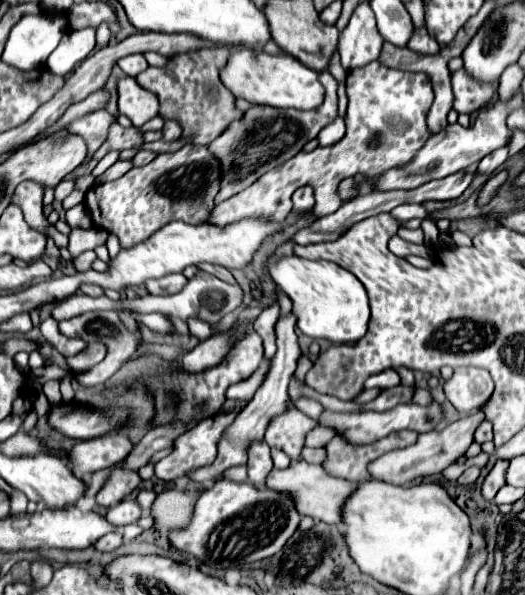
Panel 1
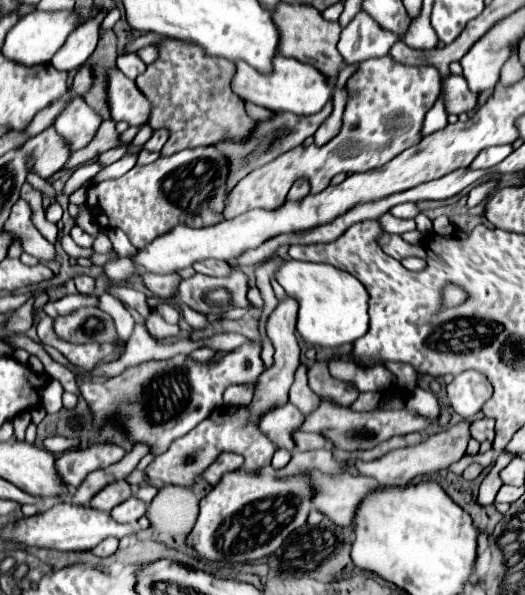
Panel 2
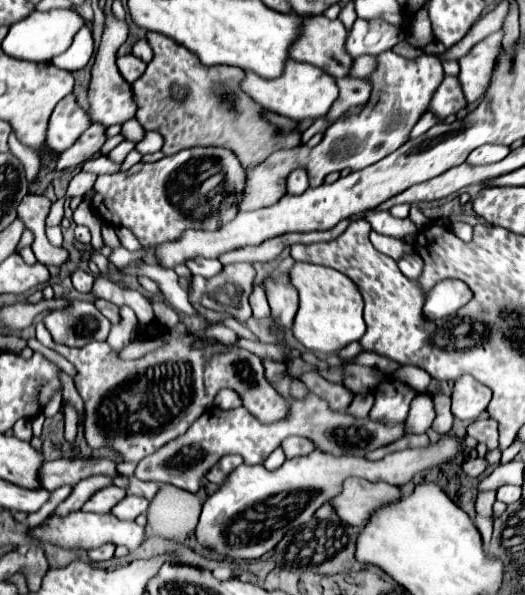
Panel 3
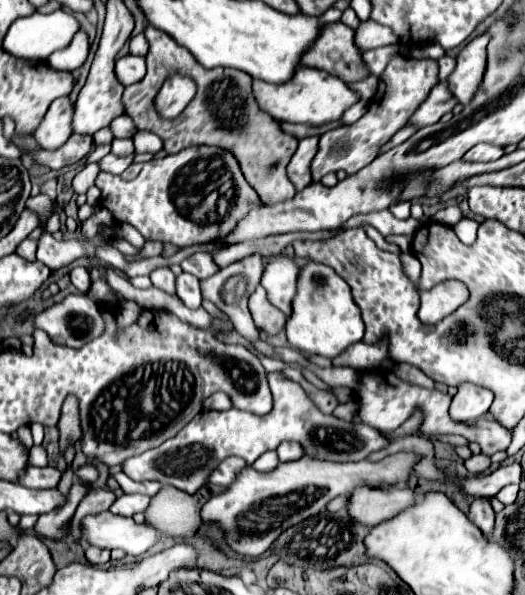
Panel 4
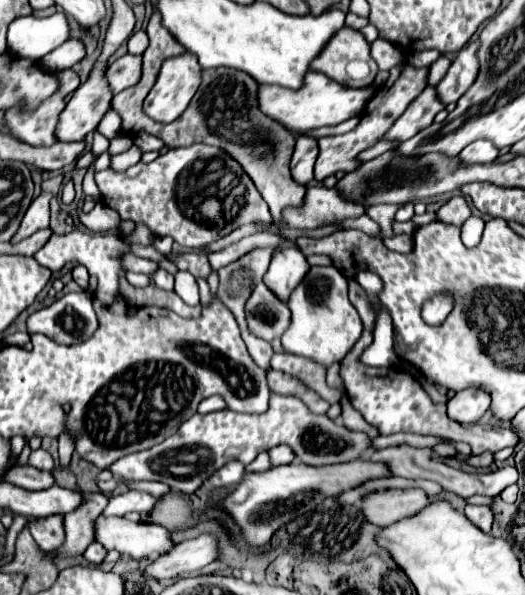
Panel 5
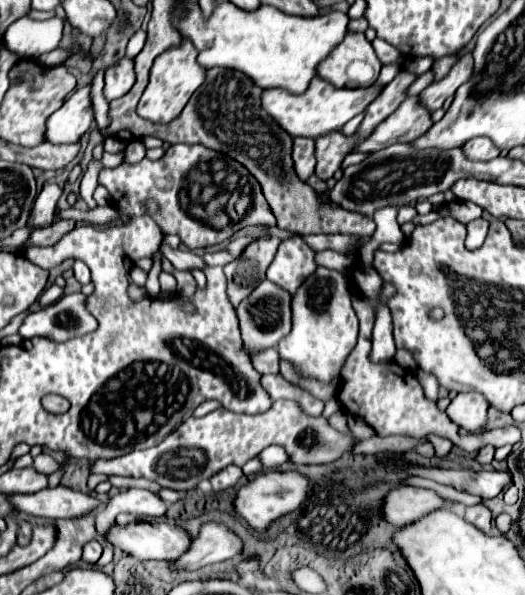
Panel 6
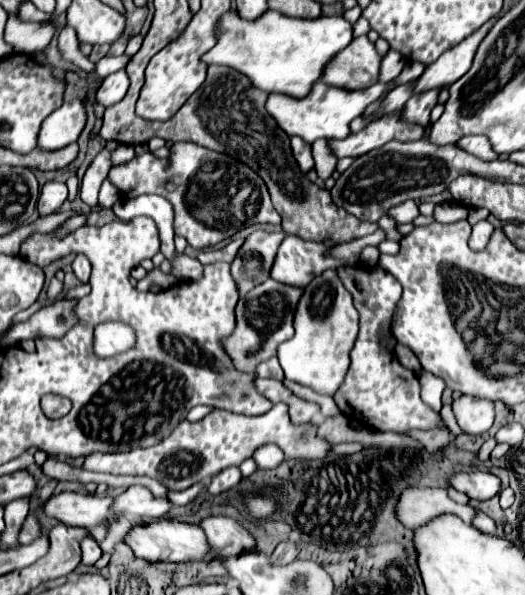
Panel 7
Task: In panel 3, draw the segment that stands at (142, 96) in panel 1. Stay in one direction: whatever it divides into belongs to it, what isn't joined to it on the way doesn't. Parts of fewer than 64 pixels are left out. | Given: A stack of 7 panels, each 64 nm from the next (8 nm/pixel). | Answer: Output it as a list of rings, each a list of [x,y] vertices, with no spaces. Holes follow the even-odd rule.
[[[112,14],[106,16],[106,30],[100,42],[100,48],[96,52],[96,62],[92,68],[92,84],[90,84],[90,92],[88,92],[88,100],[90,100],[90,120],[94,124],[102,122],[106,126],[112,124],[122,124],[128,122],[132,118],[136,118],[136,102],[134,102],[134,92],[132,86],[122,78],[120,70],[116,68],[116,50],[120,48],[120,44],[126,40],[128,36],[128,26],[124,20],[114,20]]]

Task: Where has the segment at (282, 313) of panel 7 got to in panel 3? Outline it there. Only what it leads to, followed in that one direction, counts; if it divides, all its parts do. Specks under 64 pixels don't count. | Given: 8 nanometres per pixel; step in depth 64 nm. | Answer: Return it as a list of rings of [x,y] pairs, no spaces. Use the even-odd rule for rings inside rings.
[[[260,284],[254,286],[252,294],[250,294],[250,306],[252,306],[252,312],[256,318],[264,318],[264,316],[270,316],[270,306],[268,306],[268,300],[266,300],[266,294],[264,294],[264,288]]]

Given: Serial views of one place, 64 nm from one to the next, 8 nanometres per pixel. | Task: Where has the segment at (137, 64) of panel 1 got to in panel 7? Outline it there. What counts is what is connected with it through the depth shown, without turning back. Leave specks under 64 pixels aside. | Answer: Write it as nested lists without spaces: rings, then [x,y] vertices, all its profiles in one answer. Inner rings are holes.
[[[118,70],[104,78],[102,86],[96,92],[96,100],[104,106],[112,106],[124,98],[124,94],[128,92],[128,86],[130,86],[130,80],[126,70]]]

